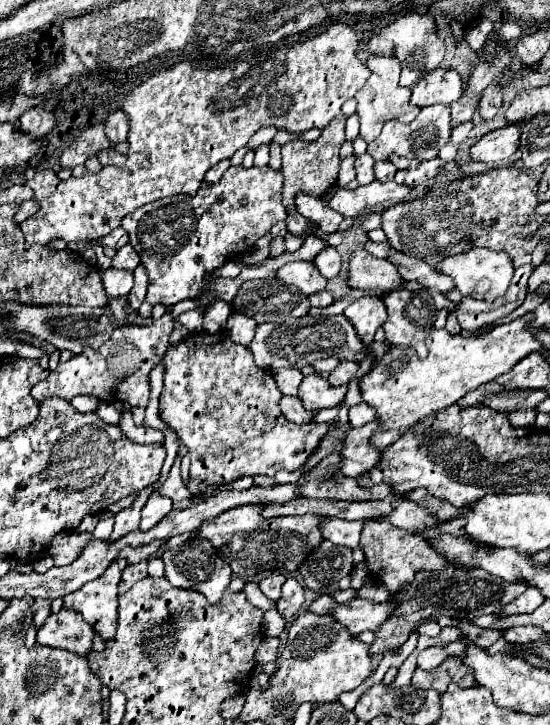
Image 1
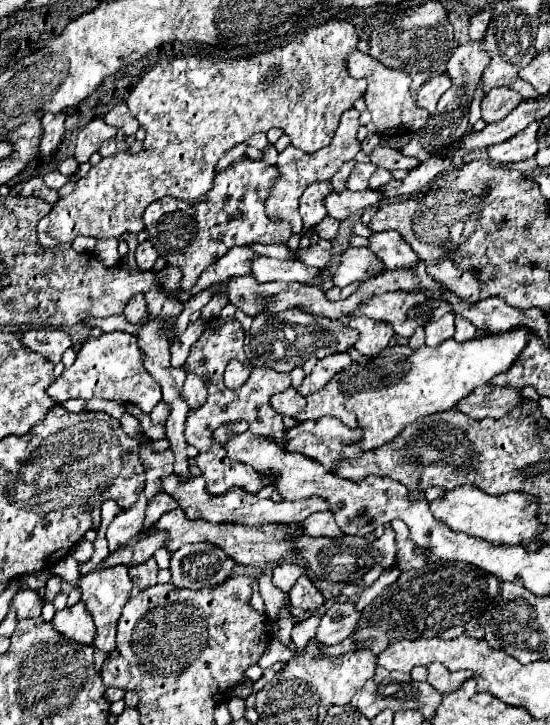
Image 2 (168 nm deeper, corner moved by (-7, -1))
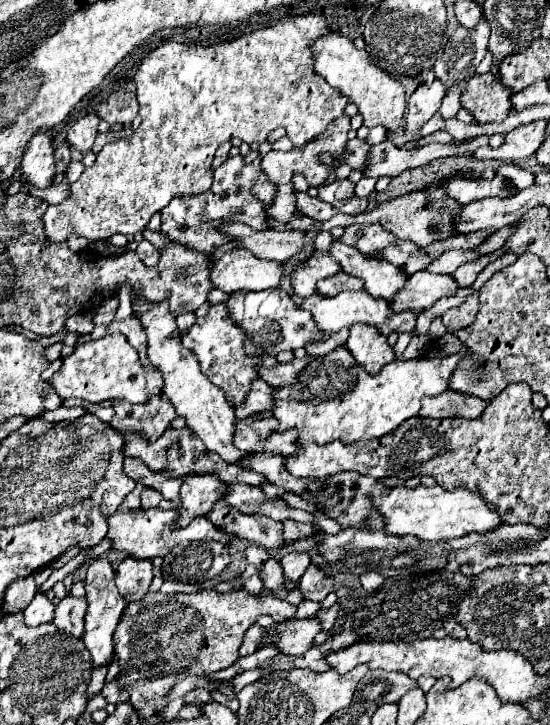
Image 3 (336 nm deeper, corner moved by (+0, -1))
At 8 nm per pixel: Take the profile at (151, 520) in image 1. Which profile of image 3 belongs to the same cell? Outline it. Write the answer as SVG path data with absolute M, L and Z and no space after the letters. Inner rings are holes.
M146 488L146 490L142 492L142 508L144 508L144 510L148 510L148 508L158 508L160 502L162 502L160 492L150 490L150 488Z

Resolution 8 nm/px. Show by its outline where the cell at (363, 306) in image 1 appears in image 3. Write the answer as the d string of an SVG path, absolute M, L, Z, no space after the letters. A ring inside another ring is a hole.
M366 324L350 326L350 336L346 340L346 348L356 358L356 362L362 364L366 368L366 372L370 372L370 374L378 374L384 364L388 364L396 358L386 336L380 334L374 326L366 326Z

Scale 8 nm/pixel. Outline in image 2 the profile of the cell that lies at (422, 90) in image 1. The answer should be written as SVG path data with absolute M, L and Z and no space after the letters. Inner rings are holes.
M441 74L441 76L435 76L431 78L429 82L423 84L423 88L419 90L419 96L417 96L417 104L421 108L425 108L427 112L435 112L435 106L439 102L439 98L451 88L451 80L449 76Z

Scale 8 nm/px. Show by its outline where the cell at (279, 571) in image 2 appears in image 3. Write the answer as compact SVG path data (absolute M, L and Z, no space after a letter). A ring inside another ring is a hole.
M292 552L292 554L286 554L280 560L280 566L284 570L284 576L290 582L298 582L300 576L304 574L304 570L310 566L310 556L308 554L300 554L300 552Z

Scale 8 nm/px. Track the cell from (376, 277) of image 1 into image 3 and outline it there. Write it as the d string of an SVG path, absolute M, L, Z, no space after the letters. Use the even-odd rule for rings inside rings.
M314 250L312 258L292 274L292 286L300 298L308 298L316 292L316 282L338 274L338 262L328 252Z

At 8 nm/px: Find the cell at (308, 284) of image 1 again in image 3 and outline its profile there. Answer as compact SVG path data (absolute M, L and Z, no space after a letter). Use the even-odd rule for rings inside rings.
M232 250L222 260L214 262L210 272L212 282L226 294L238 290L272 290L280 288L284 278L284 266L270 260L258 260L250 252Z

